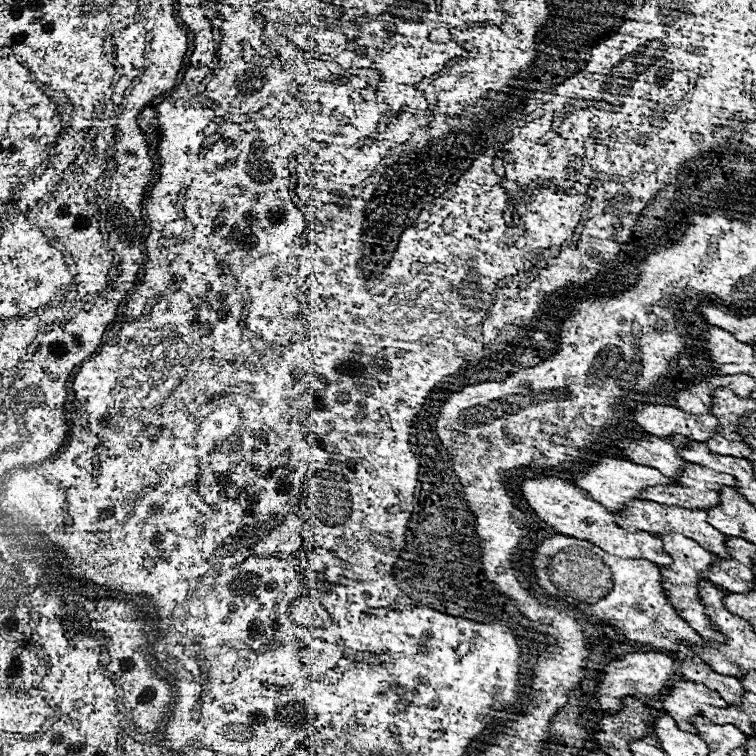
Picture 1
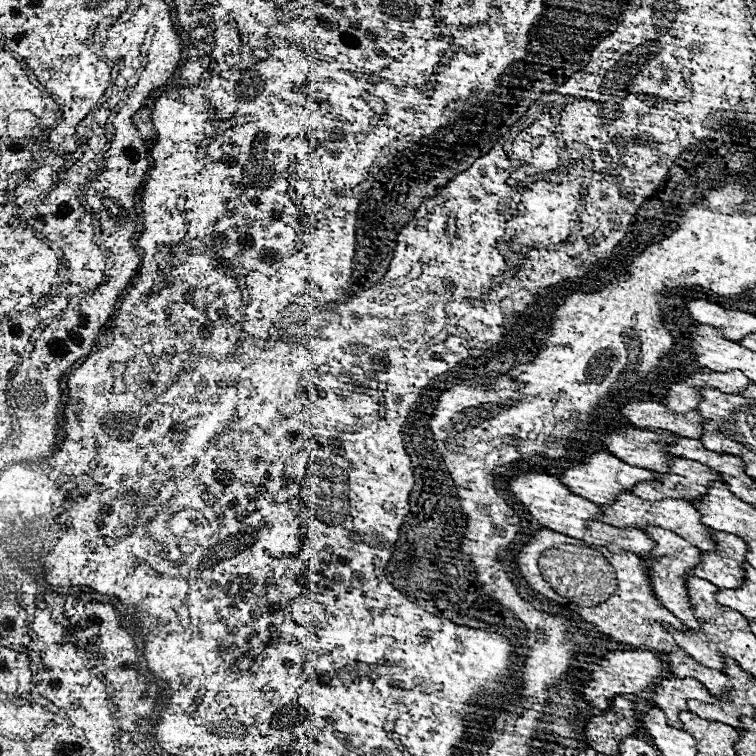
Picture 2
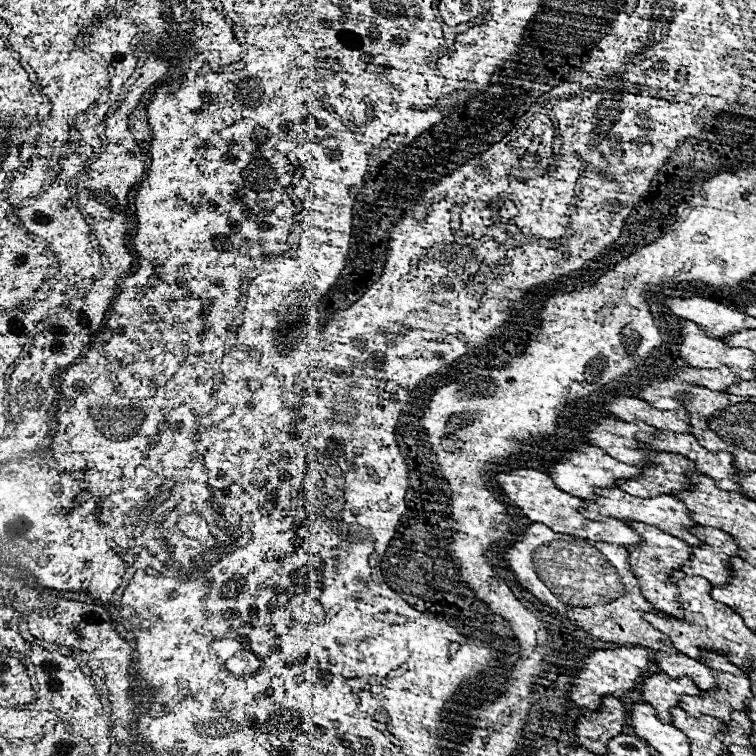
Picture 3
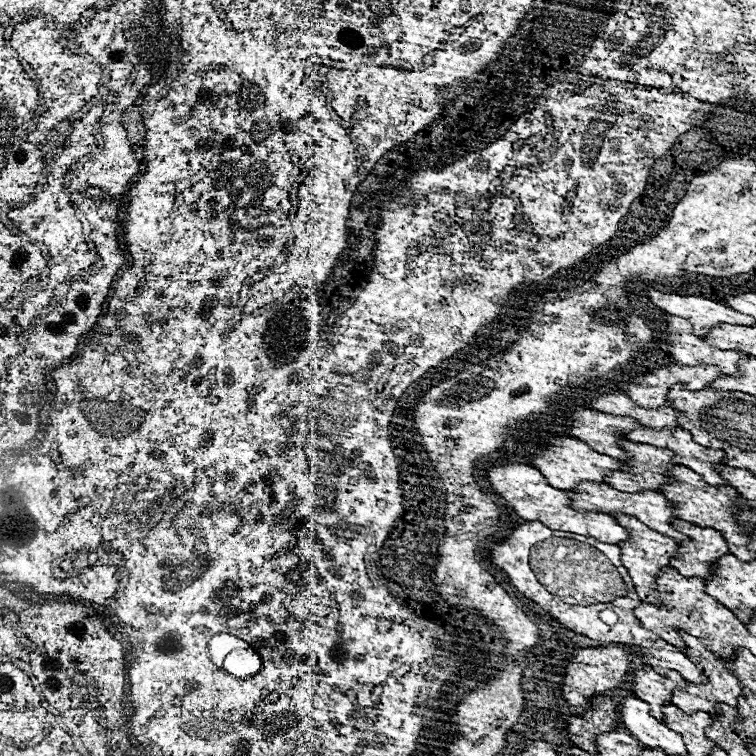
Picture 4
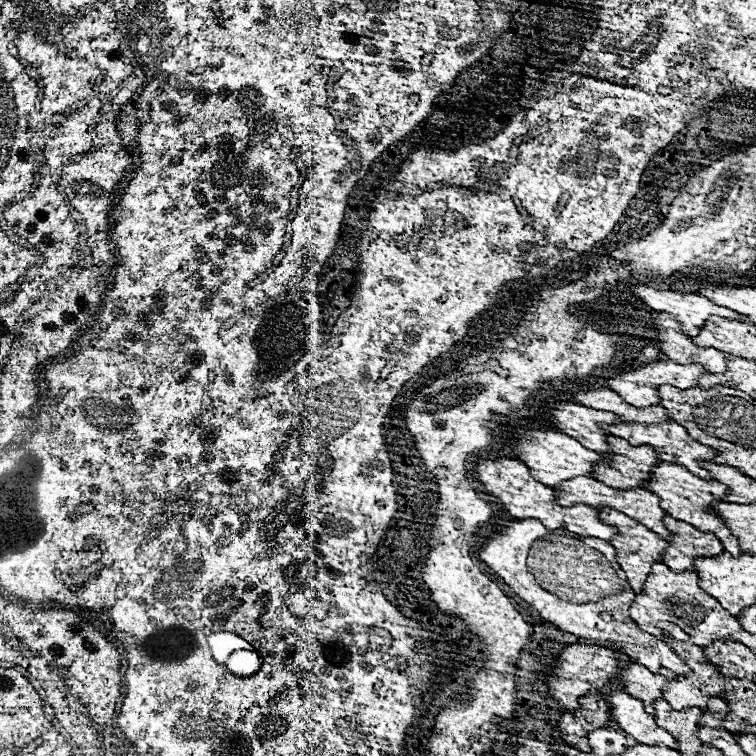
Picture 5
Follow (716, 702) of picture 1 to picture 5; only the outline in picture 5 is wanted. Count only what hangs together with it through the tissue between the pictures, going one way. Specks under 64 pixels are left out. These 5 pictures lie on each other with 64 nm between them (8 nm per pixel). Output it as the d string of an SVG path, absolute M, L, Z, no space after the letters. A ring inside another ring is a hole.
M632 662L630 666L622 668L618 672L620 680L624 682L626 690L630 696L646 702L646 704L652 704L654 700L658 698L664 698L664 686L668 682L668 678L660 676L660 674L652 674L646 666L642 664L636 664Z

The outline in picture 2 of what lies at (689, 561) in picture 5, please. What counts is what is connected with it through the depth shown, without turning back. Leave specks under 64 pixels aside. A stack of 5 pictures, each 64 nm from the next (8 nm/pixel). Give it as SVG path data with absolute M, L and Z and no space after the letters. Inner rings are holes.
M714 530L714 540L718 544L718 552L704 552L702 564L698 564L690 574L704 578L718 588L738 590L744 584L744 564L748 546L742 538L726 532Z

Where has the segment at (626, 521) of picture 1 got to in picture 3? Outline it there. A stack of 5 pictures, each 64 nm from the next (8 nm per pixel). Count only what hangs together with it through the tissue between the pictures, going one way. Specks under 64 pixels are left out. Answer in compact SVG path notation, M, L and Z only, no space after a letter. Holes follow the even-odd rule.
M610 488L610 490L598 490L598 496L594 500L586 500L586 514L590 514L590 518L616 518L622 522L644 522L650 526L656 526L668 534L674 534L676 538L682 538L684 542L688 542L690 546L704 546L692 532L690 528L696 526L690 518L690 510L684 506L684 502L672 498L672 496L656 496L656 498L638 498L638 496L630 496L624 494L618 488Z

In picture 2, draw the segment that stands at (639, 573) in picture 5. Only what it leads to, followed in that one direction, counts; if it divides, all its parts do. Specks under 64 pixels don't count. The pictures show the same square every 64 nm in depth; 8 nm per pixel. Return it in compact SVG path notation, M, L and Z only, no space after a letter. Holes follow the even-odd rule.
M644 528L644 532L656 540L656 548L652 550L652 554L646 560L646 564L650 566L648 574L650 574L650 584L654 588L654 594L658 596L658 600L662 602L662 606L666 606L672 614L676 614L688 628L692 630L702 630L698 618L694 616L690 598L688 598L688 586L686 586L686 578L688 578L688 570L692 570L694 566L698 566L702 562L702 550L692 546L688 540L680 538L678 534L672 534L664 528Z

